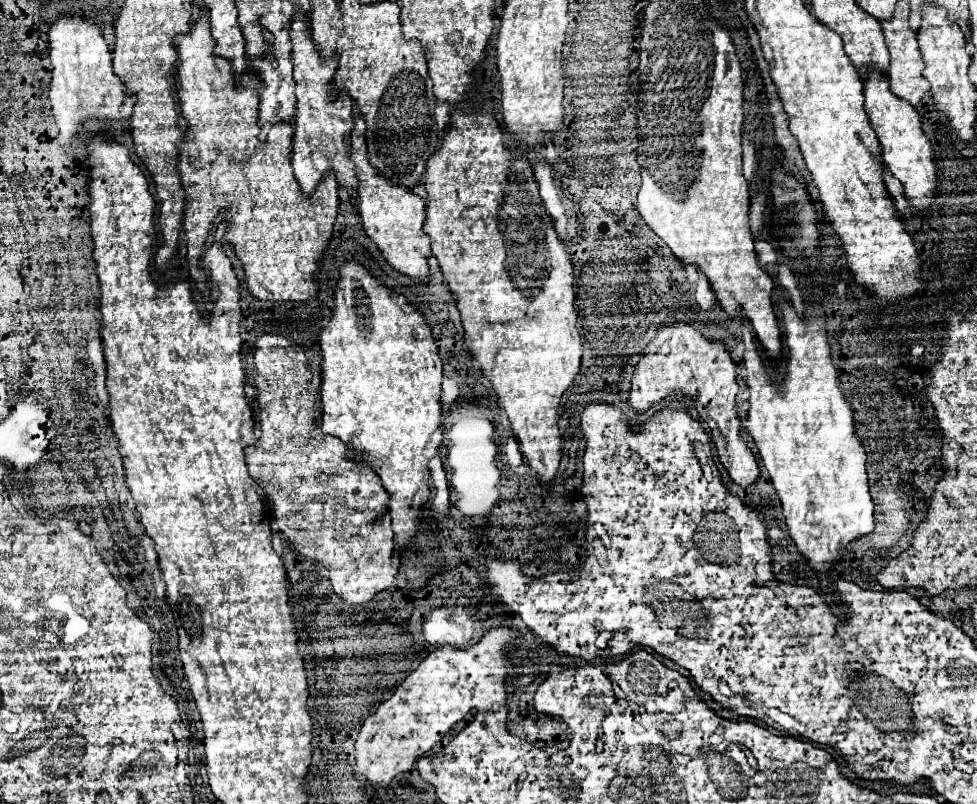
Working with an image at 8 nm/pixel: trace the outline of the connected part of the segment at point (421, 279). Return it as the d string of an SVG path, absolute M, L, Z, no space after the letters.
M354 113L354 131L352 131L352 153L350 159L356 165L356 177L358 177L358 209L360 209L360 217L362 217L362 227L366 231L366 235L376 243L376 247L380 249L380 253L384 255L384 259L388 261L390 267L394 267L398 273L412 277L416 283L428 283L430 271L428 271L428 257L430 257L430 237L424 233L424 221L426 221L426 213L424 213L424 201L400 187L400 185L392 185L390 181L386 181L384 177L380 177L372 165L368 163L368 149L366 149L366 141L364 141L364 121L360 119L360 113Z

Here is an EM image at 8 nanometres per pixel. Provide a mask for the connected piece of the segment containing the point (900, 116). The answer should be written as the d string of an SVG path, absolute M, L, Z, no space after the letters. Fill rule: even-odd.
M876 69L868 73L868 81L864 85L864 109L872 129L880 139L884 163L888 165L892 175L902 183L904 197L912 203L916 211L928 213L932 209L932 199L936 197L936 165L932 143L922 131L922 123L916 109L910 107L906 101L894 97L888 79L876 73Z

